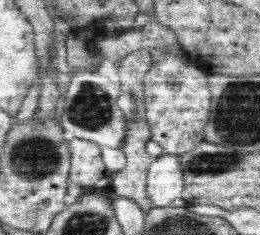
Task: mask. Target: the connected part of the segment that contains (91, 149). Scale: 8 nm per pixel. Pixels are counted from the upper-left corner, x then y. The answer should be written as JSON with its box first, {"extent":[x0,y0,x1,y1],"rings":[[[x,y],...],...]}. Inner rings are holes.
{"extent":[69,138,108,187],"rings":[[[78,138],[69,143],[69,181],[79,187],[94,187],[108,173],[101,157],[101,148],[94,142]]]}

